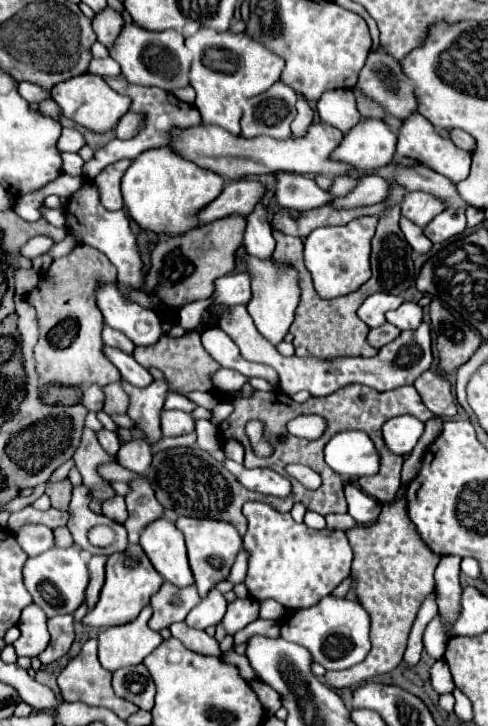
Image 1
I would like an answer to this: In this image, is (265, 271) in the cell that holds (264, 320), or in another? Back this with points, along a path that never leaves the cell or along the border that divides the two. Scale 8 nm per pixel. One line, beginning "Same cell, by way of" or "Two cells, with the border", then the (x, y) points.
Same cell, by way of (269, 296)

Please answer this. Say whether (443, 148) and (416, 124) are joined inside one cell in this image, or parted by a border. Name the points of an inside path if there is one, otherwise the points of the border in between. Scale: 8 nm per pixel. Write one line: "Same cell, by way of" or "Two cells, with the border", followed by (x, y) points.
Same cell, by way of (426, 136)

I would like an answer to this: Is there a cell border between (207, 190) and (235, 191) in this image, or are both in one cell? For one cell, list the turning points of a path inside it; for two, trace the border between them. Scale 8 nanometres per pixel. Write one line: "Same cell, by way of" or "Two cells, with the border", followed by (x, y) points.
Two cells, with the border (200, 224), (198, 214), (219, 197), (223, 192), (225, 182)

